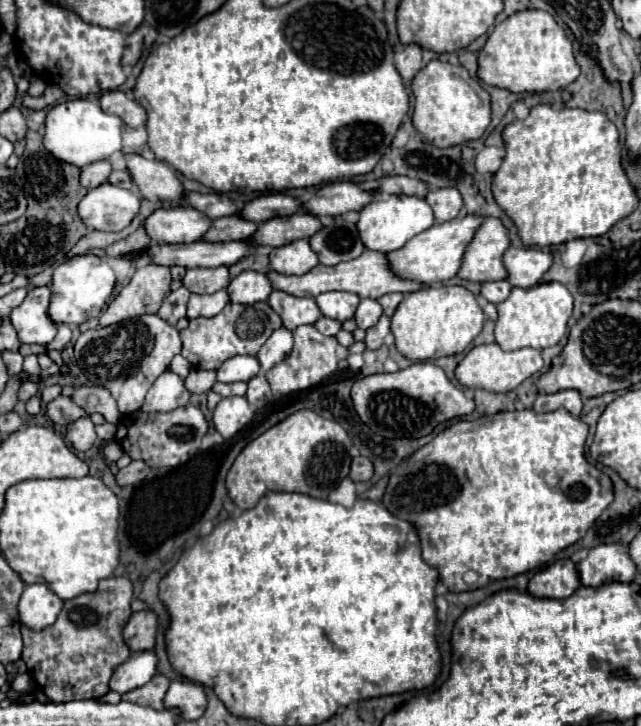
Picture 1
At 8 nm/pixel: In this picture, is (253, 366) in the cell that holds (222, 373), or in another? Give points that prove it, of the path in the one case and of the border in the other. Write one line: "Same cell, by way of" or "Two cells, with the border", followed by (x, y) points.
Same cell, by way of (233, 370)

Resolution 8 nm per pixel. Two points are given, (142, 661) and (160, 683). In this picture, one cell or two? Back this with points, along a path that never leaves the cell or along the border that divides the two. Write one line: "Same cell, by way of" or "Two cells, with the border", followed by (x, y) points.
Two cells, with the border (121, 696), (128, 691), (132, 691), (132, 689), (146, 685), (157, 674)

